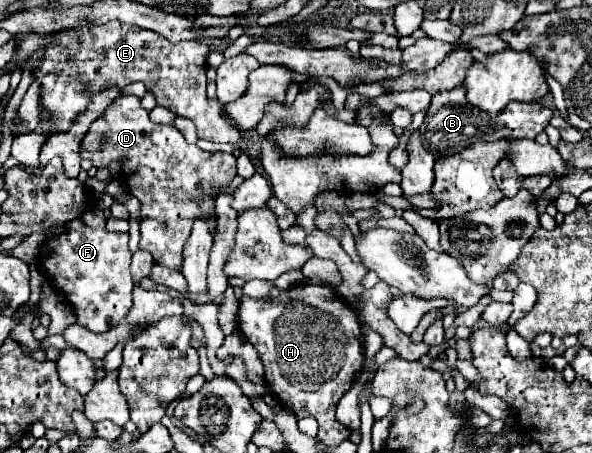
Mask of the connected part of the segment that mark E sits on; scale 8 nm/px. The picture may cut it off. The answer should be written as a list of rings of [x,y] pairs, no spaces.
[[[111,20],[103,26],[85,24],[49,36],[27,32],[17,48],[17,64],[25,66],[29,56],[39,48],[43,48],[45,54],[35,78],[41,82],[41,108],[49,110],[53,116],[53,132],[67,130],[71,122],[85,112],[93,94],[103,88],[125,88],[131,82],[143,82],[147,90],[155,94],[159,106],[193,120],[199,138],[229,144],[237,144],[241,138],[241,132],[235,130],[227,116],[223,116],[223,106],[205,96],[205,70],[209,56],[209,46],[205,44],[179,42],[177,46],[171,46],[157,32]]]

